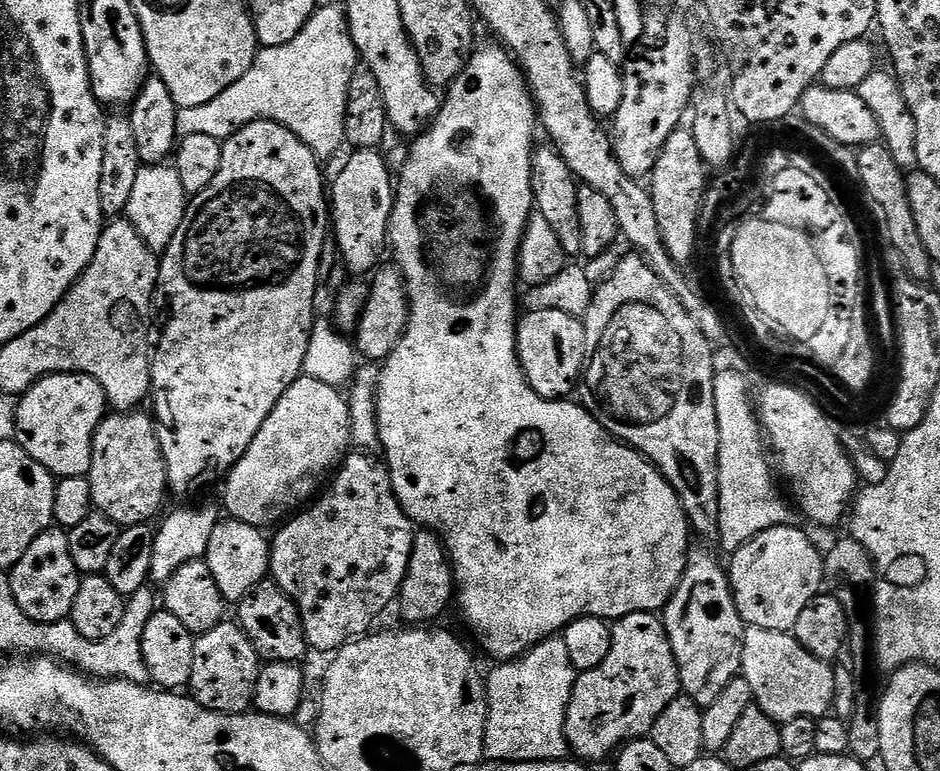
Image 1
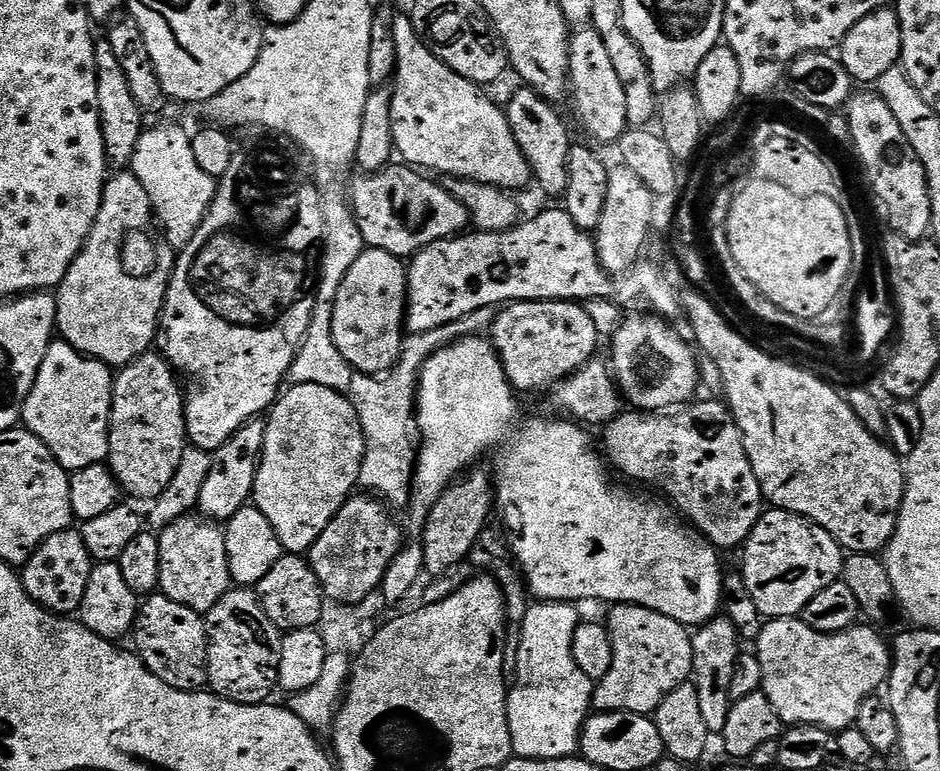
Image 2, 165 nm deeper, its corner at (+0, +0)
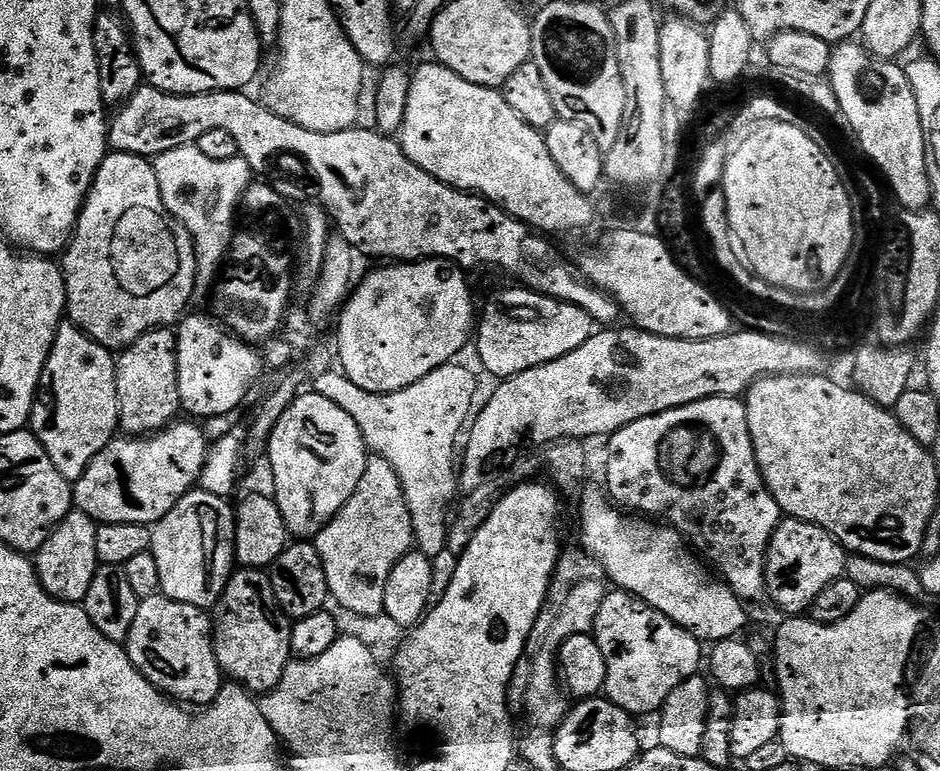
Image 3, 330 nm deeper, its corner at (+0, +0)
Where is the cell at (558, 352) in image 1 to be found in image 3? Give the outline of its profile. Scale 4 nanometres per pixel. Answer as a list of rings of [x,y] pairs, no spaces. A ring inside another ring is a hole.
[[[523,286],[496,292],[484,308],[474,332],[480,364],[503,382],[526,370],[554,362],[582,346],[594,334],[594,321],[578,306],[555,300]]]

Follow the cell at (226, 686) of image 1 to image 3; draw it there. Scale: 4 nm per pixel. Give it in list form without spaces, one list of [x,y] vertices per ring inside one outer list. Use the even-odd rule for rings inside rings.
[[[259,568],[233,571],[214,609],[216,660],[221,673],[253,694],[272,692],[294,656],[292,625],[293,621],[284,613],[274,594],[267,571]]]

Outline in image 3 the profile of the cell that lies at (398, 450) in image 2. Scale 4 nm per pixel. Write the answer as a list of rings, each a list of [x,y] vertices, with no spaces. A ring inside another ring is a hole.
[[[380,455],[369,459],[358,490],[354,490],[350,502],[315,536],[314,543],[326,570],[331,599],[337,600],[340,608],[359,616],[381,615],[390,572],[414,548],[410,510],[402,482],[390,462]]]

